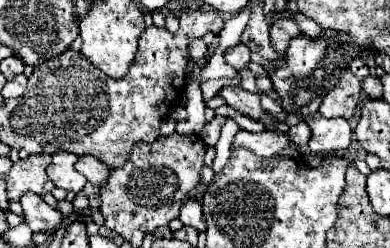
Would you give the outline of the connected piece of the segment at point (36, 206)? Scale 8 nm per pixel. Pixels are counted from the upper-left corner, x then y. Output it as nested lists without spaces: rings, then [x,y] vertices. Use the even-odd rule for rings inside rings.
[[[26,192],[20,198],[22,210],[26,224],[32,228],[32,232],[42,232],[42,230],[52,230],[62,222],[62,212],[48,206],[38,194]]]

